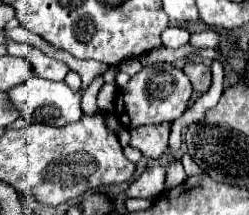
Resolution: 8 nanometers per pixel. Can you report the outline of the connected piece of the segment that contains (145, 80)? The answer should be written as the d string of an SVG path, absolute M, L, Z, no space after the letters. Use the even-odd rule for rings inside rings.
M156 63L144 67L130 79L126 87L118 89L114 113L126 129L140 125L158 125L178 119L188 109L190 95L192 95L192 85L182 69L176 69L170 63Z

